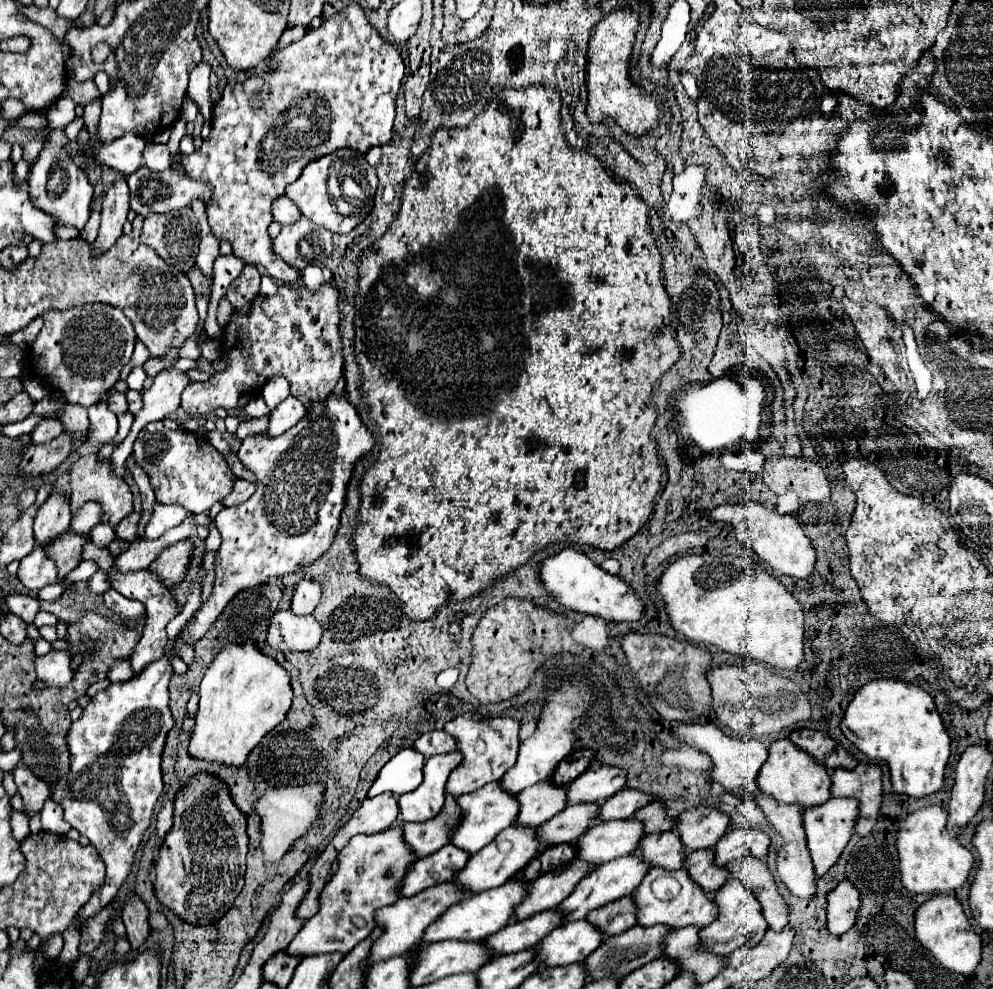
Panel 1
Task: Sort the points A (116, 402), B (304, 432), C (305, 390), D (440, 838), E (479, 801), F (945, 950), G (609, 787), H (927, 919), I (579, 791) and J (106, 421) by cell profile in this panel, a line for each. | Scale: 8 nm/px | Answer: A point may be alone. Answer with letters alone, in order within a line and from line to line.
A
B
C
D
E
F H
G I
J

